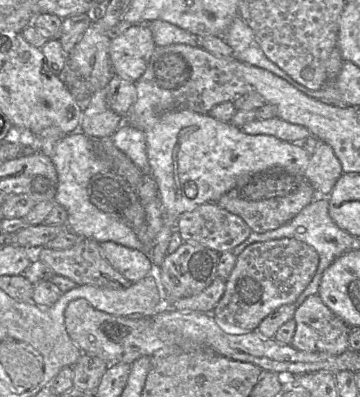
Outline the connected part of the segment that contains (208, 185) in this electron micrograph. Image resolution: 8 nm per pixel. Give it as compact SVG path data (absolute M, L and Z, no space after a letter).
M190 110L165 112L150 128L143 131L151 175L157 183L165 212L172 219L173 228L176 228L180 215L202 204L216 203L243 177L251 177L273 168L281 168L291 173L303 173L311 157L298 143L284 142L269 135L246 134L230 122L222 122L208 114Z

